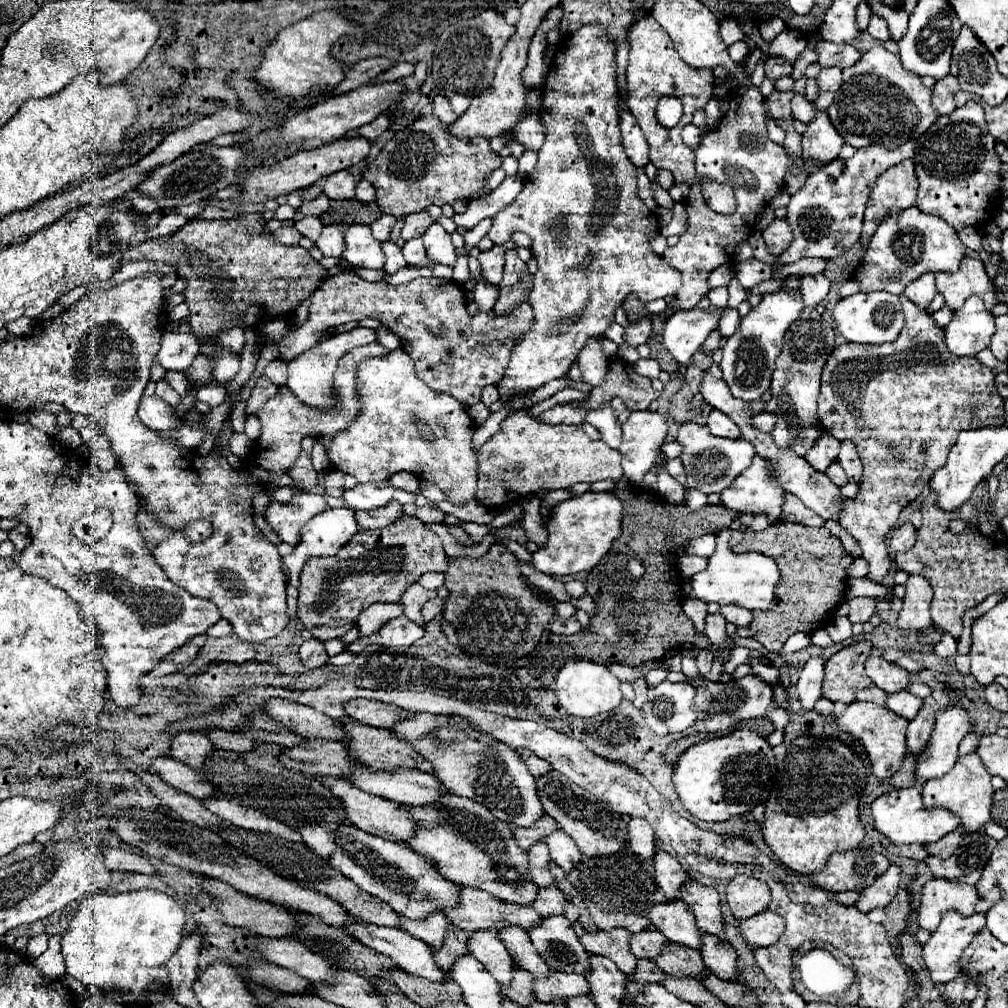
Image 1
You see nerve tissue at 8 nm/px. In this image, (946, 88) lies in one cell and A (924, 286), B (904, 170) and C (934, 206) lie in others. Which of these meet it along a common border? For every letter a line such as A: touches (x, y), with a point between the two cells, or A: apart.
A: apart
B: apart
C: touches (947, 113)

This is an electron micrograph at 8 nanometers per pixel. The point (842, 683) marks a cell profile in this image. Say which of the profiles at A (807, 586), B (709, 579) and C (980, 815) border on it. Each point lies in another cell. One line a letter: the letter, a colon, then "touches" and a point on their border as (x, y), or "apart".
A: apart
B: apart
C: apart

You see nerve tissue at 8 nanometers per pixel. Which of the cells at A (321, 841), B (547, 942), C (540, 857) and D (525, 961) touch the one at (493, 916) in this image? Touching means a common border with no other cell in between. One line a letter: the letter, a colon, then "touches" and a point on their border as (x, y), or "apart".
A: touches (458, 904)
B: touches (537, 925)
C: apart
D: touches (513, 925)

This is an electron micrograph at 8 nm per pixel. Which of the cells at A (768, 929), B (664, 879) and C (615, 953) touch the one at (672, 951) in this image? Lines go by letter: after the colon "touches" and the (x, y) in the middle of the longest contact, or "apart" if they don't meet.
A: apart
B: apart
C: apart

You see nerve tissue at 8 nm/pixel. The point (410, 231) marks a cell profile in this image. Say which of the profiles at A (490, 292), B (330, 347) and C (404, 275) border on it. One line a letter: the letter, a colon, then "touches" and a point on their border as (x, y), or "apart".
A: apart
B: apart
C: apart

